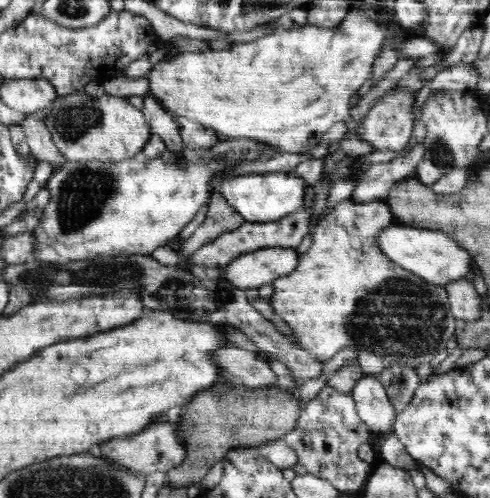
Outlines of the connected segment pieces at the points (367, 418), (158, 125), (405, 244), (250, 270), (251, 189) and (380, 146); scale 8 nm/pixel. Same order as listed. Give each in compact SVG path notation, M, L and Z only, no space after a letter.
M370 375L360 378L351 394L359 417L369 426L373 436L394 433L395 410L378 378Z
M149 93L144 98L143 114L146 118L152 134L160 136L162 141L166 142L166 148L170 152L175 152L178 156L177 160L184 161L185 158L180 155L180 150L184 148L183 141L178 126L172 114L168 113L158 99L154 99Z
M392 221L387 230L380 235L380 247L392 262L400 265L404 270L423 278L438 286L446 286L458 279L470 278L470 262L474 264L472 256L466 248L458 248L452 239L442 232L430 230L416 230L416 228Z
M258 248L244 253L223 267L220 280L226 280L238 290L260 288L286 276L299 263L296 248Z
M272 172L224 179L216 191L222 194L226 202L235 208L246 222L265 223L276 222L300 209L307 187L308 185L294 173Z
M406 80L400 82L398 90L396 92L390 92L386 94L372 110L366 118L362 118L362 132L358 134L360 140L370 142L371 146L374 146L373 150L390 152L400 152L404 150L410 139L412 139L412 134L414 134L414 129L412 129L412 122L414 122L414 116L418 118L417 114L412 112L412 104L414 104L414 94L410 92L410 84Z

